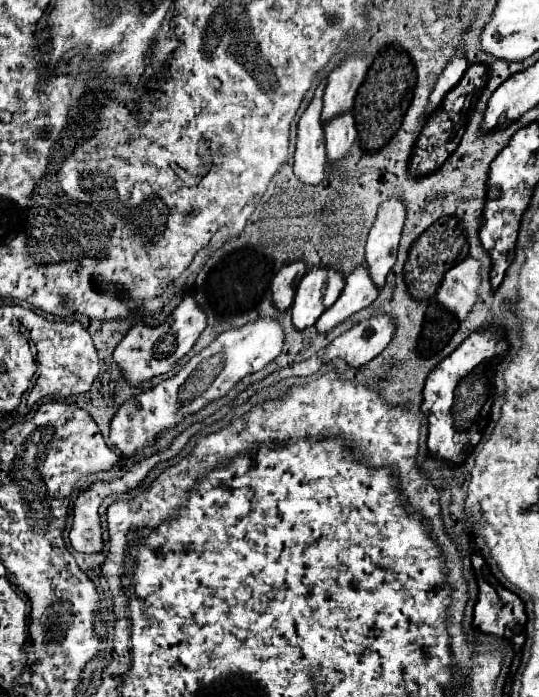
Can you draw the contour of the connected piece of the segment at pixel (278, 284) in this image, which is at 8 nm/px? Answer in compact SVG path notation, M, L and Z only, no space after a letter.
M291 263L285 265L273 279L271 283L271 293L273 293L273 305L277 311L287 311L293 303L297 285L301 277L305 275L307 267L303 263Z

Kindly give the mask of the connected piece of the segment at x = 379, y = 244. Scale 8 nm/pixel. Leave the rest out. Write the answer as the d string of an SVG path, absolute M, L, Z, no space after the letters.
M391 197L381 205L375 225L369 231L365 259L371 281L377 285L377 289L385 285L385 277L395 263L403 221L405 207L397 197Z

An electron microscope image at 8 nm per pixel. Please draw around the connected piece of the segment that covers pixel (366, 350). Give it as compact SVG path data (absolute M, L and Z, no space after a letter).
M387 315L365 319L323 349L323 363L343 359L349 367L359 369L389 345L393 331L395 323Z

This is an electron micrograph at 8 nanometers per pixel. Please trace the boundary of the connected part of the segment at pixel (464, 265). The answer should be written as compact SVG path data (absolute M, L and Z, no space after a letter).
M467 257L445 273L441 287L437 289L437 301L443 309L457 319L465 319L471 311L479 289L479 261Z

